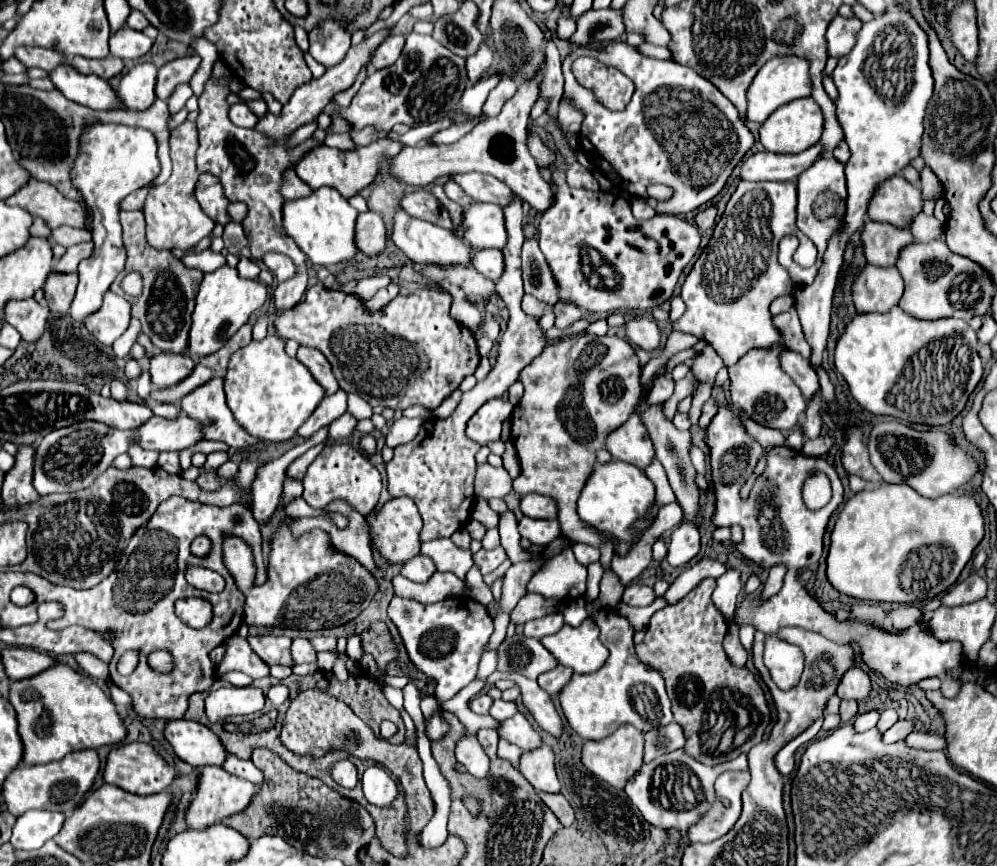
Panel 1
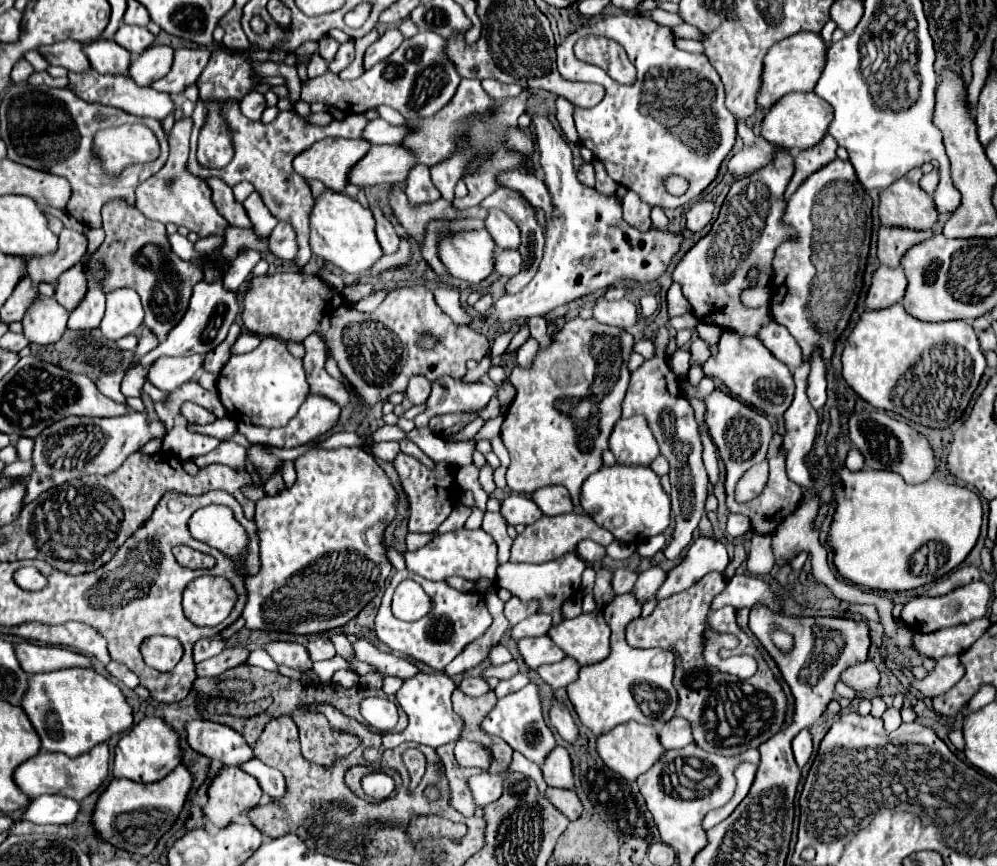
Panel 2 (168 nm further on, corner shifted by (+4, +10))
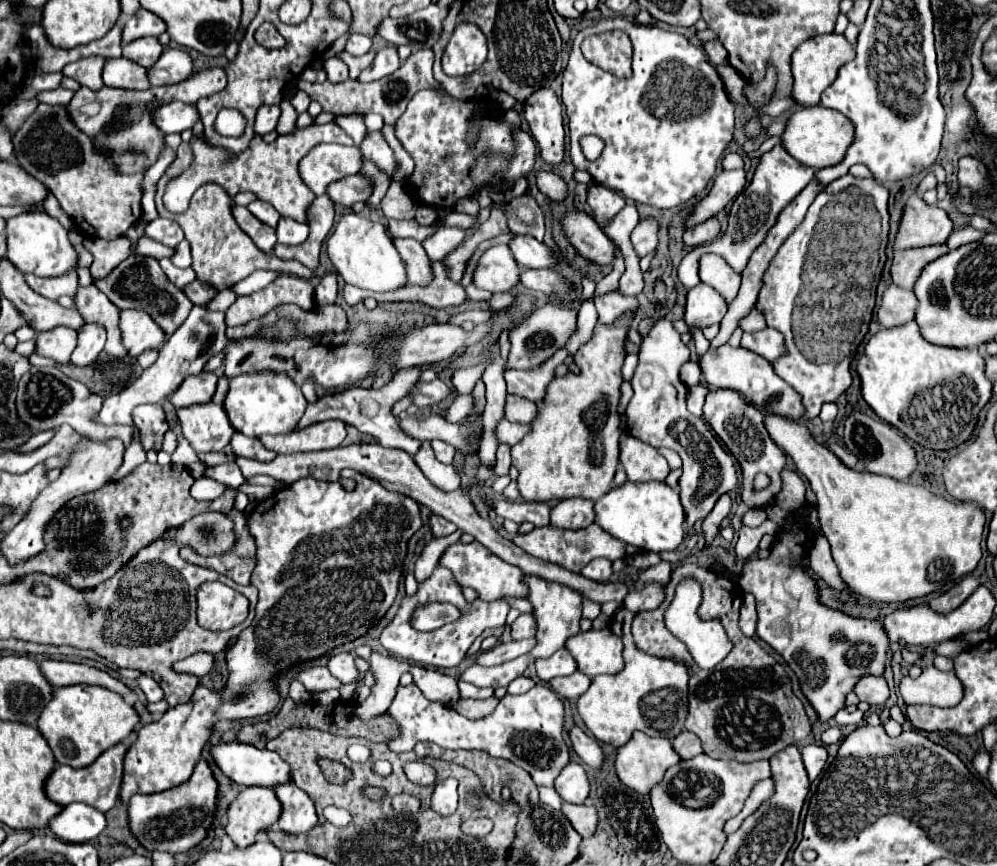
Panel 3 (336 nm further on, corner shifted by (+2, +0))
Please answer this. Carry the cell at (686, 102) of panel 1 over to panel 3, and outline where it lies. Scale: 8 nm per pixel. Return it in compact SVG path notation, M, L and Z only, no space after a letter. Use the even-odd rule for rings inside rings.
M608 18L598 24L584 28L576 34L572 42L572 52L568 66L562 74L562 104L566 106L570 118L570 158L578 170L588 170L596 184L608 186L622 196L648 204L660 210L676 208L690 198L698 196L708 182L714 178L718 160L734 138L734 104L728 100L722 80L710 66L702 48L694 46L684 34L668 32L656 24L636 24L626 18ZM610 30L622 30L632 40L632 78L620 80L609 72L600 70L582 56L580 42L590 34L602 34ZM566 74L574 82L566 82ZM594 134L604 140L602 154L590 162L586 160L580 138Z

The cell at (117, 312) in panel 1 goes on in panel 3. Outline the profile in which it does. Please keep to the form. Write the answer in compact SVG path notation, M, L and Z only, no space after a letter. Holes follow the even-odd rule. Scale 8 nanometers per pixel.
M120 310L122 344L130 356L138 356L146 348L162 348L166 334L144 310Z

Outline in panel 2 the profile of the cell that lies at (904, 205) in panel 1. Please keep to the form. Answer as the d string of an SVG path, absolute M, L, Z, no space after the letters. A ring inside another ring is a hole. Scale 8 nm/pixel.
M900 178L880 192L880 220L884 226L928 230L938 222L938 210L932 194Z

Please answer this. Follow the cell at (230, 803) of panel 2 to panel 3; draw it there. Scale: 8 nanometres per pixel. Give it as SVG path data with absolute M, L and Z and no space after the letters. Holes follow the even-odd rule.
M244 786L228 808L224 832L238 848L250 846L260 830L266 830L280 816L280 802L272 788Z

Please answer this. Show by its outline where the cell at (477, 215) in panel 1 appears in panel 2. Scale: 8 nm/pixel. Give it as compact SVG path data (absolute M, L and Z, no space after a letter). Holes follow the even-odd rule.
M496 208L488 210L486 228L492 234L492 238L496 240L500 250L518 250L518 246L520 246L520 230L512 222L512 218L506 216L502 210L496 210Z

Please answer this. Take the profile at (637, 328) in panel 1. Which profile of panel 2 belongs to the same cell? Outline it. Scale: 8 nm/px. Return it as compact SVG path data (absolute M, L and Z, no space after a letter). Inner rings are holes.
M628 298L608 302L608 300L598 300L592 308L592 314L598 322L608 324L608 326L618 326L618 328L630 328L638 322L638 308L634 302Z

